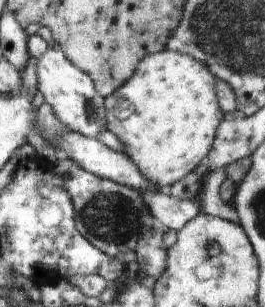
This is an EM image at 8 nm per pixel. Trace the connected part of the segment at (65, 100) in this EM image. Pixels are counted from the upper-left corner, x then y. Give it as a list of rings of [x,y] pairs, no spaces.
[[[48,47],[36,60],[37,89],[44,101],[71,132],[96,138],[99,132],[106,129],[106,109],[104,97],[98,94],[92,79],[84,71],[77,69],[59,49]]]

